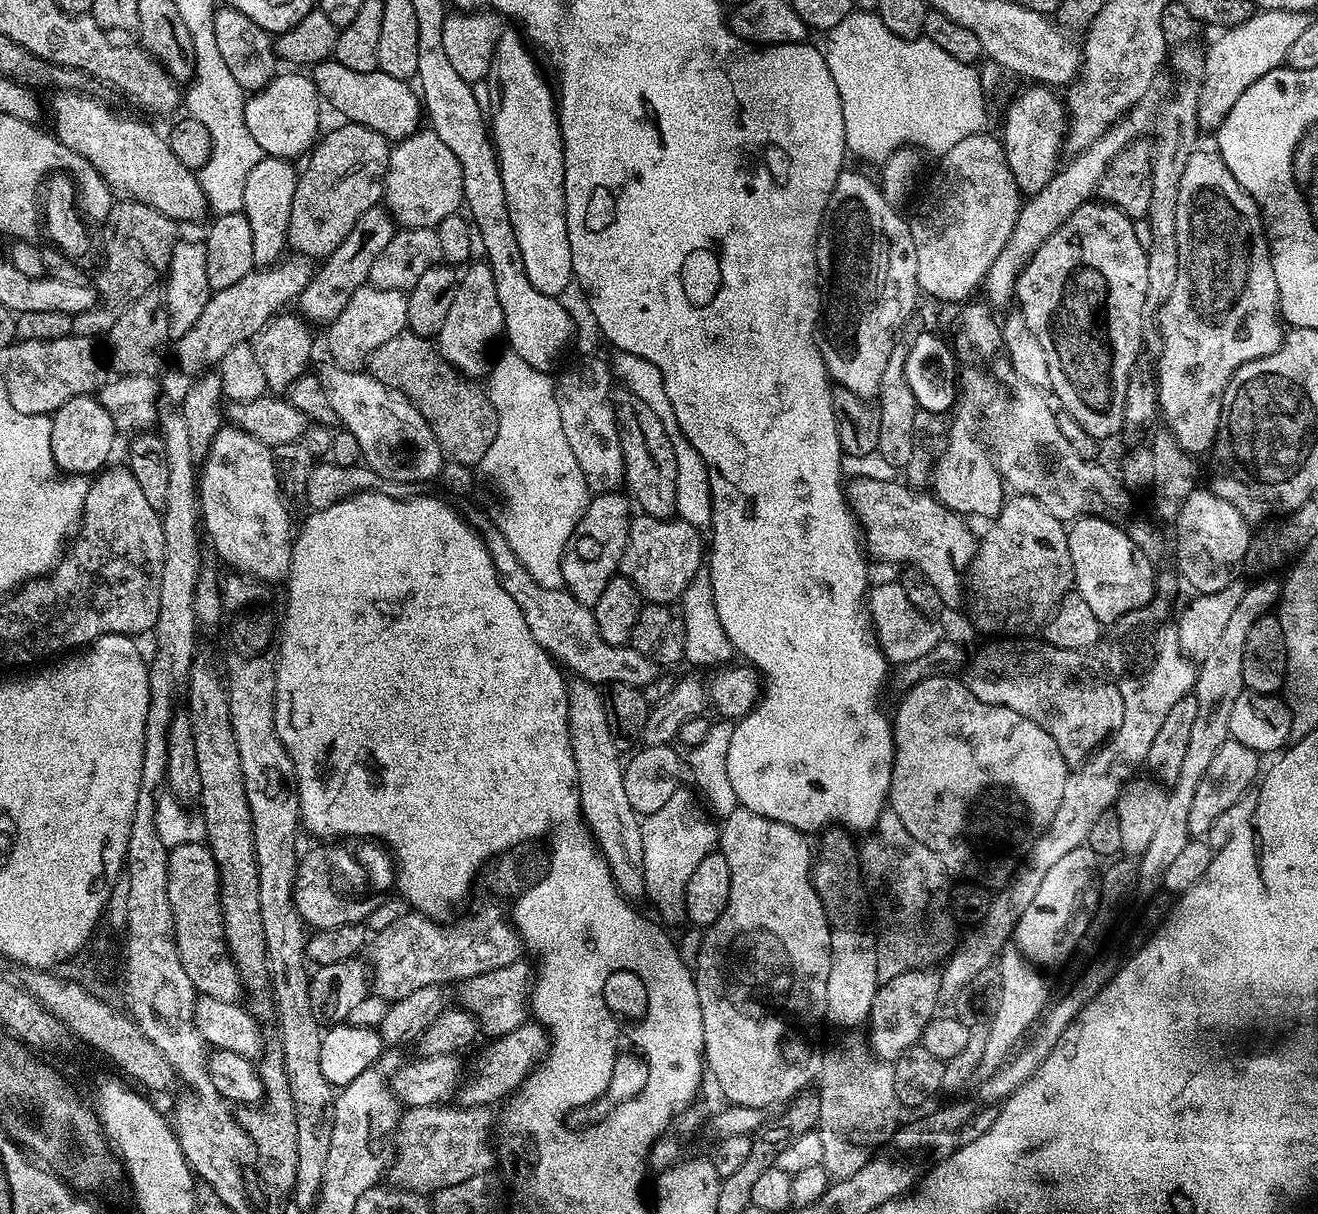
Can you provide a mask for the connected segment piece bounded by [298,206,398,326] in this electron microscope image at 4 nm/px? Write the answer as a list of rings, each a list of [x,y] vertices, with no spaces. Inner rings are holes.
[[[377,206],[366,210],[366,214],[362,214],[362,218],[358,218],[358,222],[354,222],[354,230],[350,230],[350,234],[346,234],[342,246],[338,246],[338,250],[334,250],[328,255],[315,271],[306,290],[302,290],[298,301],[299,315],[303,316],[312,326],[332,324],[334,318],[338,318],[338,314],[342,314],[346,302],[350,302],[354,290],[358,290],[368,283],[370,266],[374,266],[374,258],[378,258],[378,254],[382,254],[382,250],[386,250],[390,238],[394,238],[397,231],[398,225],[387,208]]]

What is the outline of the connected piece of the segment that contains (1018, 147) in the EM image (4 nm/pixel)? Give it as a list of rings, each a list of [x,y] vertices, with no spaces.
[[[1028,86],[1028,89],[1026,89],[1025,92],[1009,106],[1008,113],[1004,116],[1004,136],[1002,135],[1002,143],[1004,145],[1004,153],[1006,154],[1006,162],[1010,166],[1010,174],[1014,174],[1014,182],[1019,186],[1021,193],[1024,194],[1035,194],[1037,192],[1041,192],[1044,187],[1048,185],[1050,178],[1056,175],[1058,171],[1058,163],[1056,164],[1056,159],[1060,156],[1060,148],[1062,152],[1062,149],[1066,144],[1066,104],[1061,97],[1059,100],[1059,98],[1052,92],[1055,91],[1049,90],[1044,86]]]

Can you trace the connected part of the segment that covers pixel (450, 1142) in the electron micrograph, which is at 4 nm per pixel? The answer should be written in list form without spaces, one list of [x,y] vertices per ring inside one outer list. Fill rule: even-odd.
[[[452,1106],[408,1108],[401,1115],[394,1133],[394,1159],[390,1165],[390,1180],[392,1176],[391,1183],[395,1187],[431,1194],[487,1173],[492,1164],[493,1109],[448,1107]]]

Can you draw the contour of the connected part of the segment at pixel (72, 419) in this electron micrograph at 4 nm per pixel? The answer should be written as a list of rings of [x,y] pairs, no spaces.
[[[95,395],[75,396],[52,416],[50,450],[61,472],[88,478],[99,473],[111,461],[108,459],[112,456],[116,436],[118,430],[114,426],[114,418],[110,418]]]

